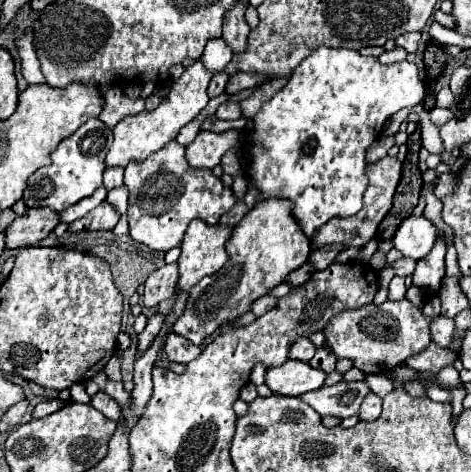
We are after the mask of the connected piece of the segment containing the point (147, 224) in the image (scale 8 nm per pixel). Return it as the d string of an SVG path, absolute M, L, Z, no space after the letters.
M176 141L164 145L144 163L128 163L124 171L128 185L128 225L130 237L154 251L168 251L182 243L182 237L192 219L216 225L218 219L236 203L232 189L224 187L212 171L194 169L184 157L184 147Z

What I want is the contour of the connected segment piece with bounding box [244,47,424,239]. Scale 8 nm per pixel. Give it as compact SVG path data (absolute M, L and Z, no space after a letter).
M318 47L316 51L312 51L312 55L308 55L308 59L304 59L290 75L290 81L284 89L280 89L270 101L266 101L260 111L252 117L254 121L254 131L248 133L250 141L248 141L248 149L244 153L246 157L246 173L250 177L250 183L256 187L258 197L256 201L266 201L266 199L288 199L292 203L292 217L296 219L296 223L300 225L300 229L304 231L304 235L308 239L314 237L314 233L318 231L318 227L322 227L326 221L330 221L332 217L350 217L356 215L362 207L362 195L368 187L368 177L366 177L366 151L368 147L380 137L386 121L400 109L404 107L414 107L420 105L424 99L424 83L418 77L418 69L414 63L410 61L400 61L400 63L392 63L392 65L380 65L378 59L374 57L362 57L358 51L352 49L332 49L332 47Z

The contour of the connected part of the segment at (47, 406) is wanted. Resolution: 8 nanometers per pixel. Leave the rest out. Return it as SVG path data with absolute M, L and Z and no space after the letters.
M60 399L42 401L42 403L38 403L38 405L34 407L34 411L32 411L32 419L42 419L42 417L46 417L46 415L50 415L50 413L54 413L54 411L58 411L58 409L62 409L64 405L66 405L66 403L60 401Z

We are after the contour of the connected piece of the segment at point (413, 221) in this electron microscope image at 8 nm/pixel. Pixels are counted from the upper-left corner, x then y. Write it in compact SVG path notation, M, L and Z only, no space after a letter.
M408 217L404 219L404 223L398 227L396 235L394 235L394 247L404 255L404 257L412 257L414 261L422 259L424 255L428 255L428 251L434 247L438 235L436 235L436 227L432 225L432 221L428 221L426 217Z

